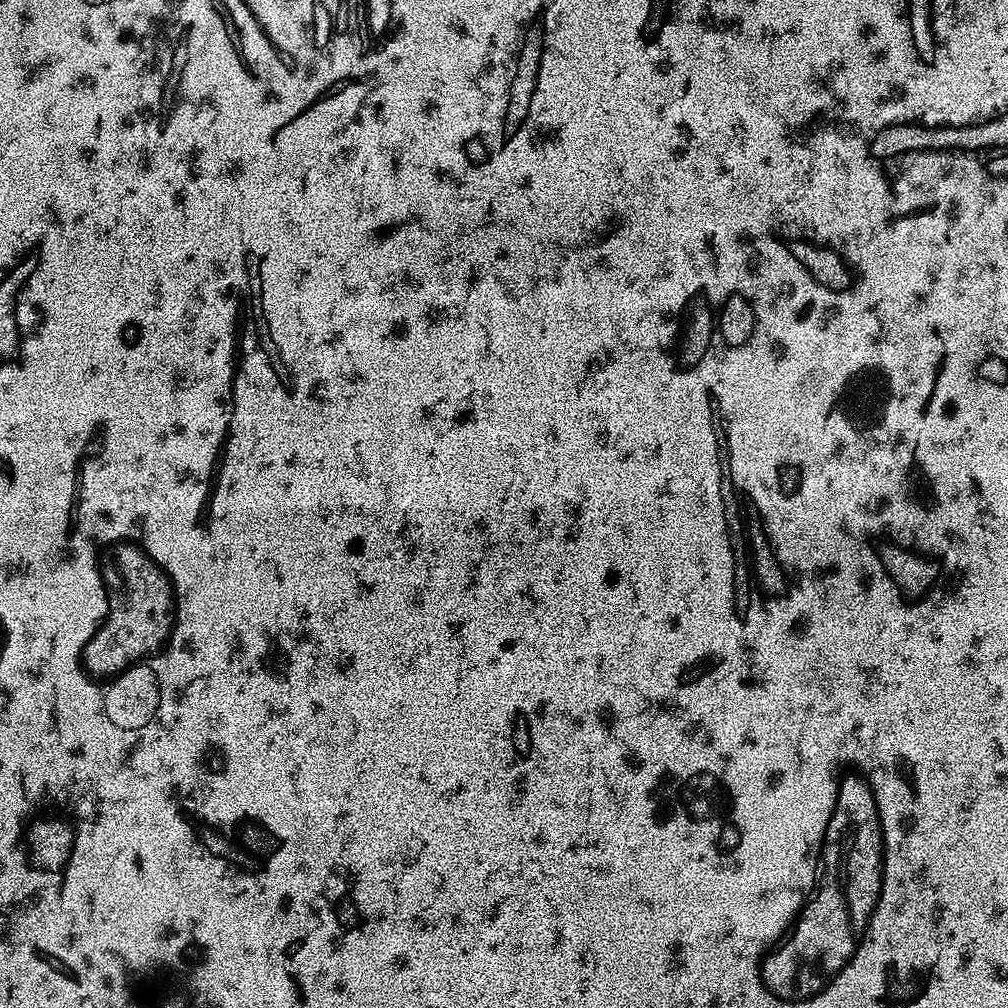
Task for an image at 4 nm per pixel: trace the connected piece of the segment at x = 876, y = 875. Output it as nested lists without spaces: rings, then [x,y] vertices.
[[[841,775],[836,786],[836,805],[832,811],[831,818],[828,819],[828,829],[824,831],[822,871],[819,873],[818,883],[815,885],[814,891],[809,895],[808,899],[805,900],[804,907],[800,909],[794,923],[791,925],[790,931],[779,941],[778,946],[773,947],[771,951],[763,957],[760,965],[760,978],[763,980],[764,985],[782,1000],[807,1000],[815,996],[816,993],[821,992],[821,990],[828,985],[828,981],[844,969],[849,960],[851,960],[852,955],[856,952],[856,949],[859,948],[860,937],[863,936],[864,931],[868,929],[868,919],[871,918],[872,911],[876,909],[876,903],[880,901],[880,885],[882,883],[882,873],[884,870],[884,829],[880,827],[880,815],[878,814],[876,799],[872,793],[872,787],[868,785],[863,775],[852,775],[856,776]]]

